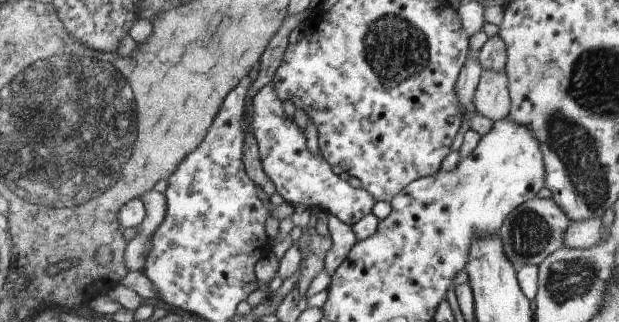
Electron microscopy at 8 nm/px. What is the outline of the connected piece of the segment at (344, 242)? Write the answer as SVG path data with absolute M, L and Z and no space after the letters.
M327 213L327 229L330 238L333 238L333 248L329 250L326 258L326 272L330 277L335 276L335 272L343 262L347 261L347 256L351 248L357 244L357 236L353 232L350 224L345 224L339 217Z

